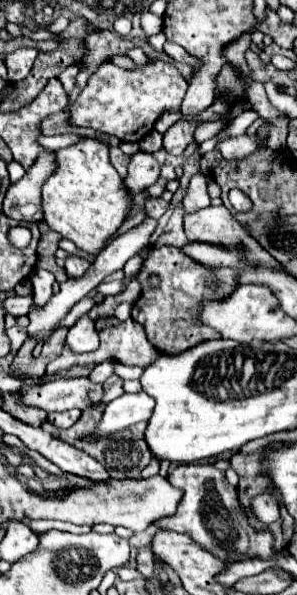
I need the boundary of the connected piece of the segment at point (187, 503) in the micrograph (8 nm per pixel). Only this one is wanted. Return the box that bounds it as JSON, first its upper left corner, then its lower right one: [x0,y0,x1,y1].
[155,464,275,562]

